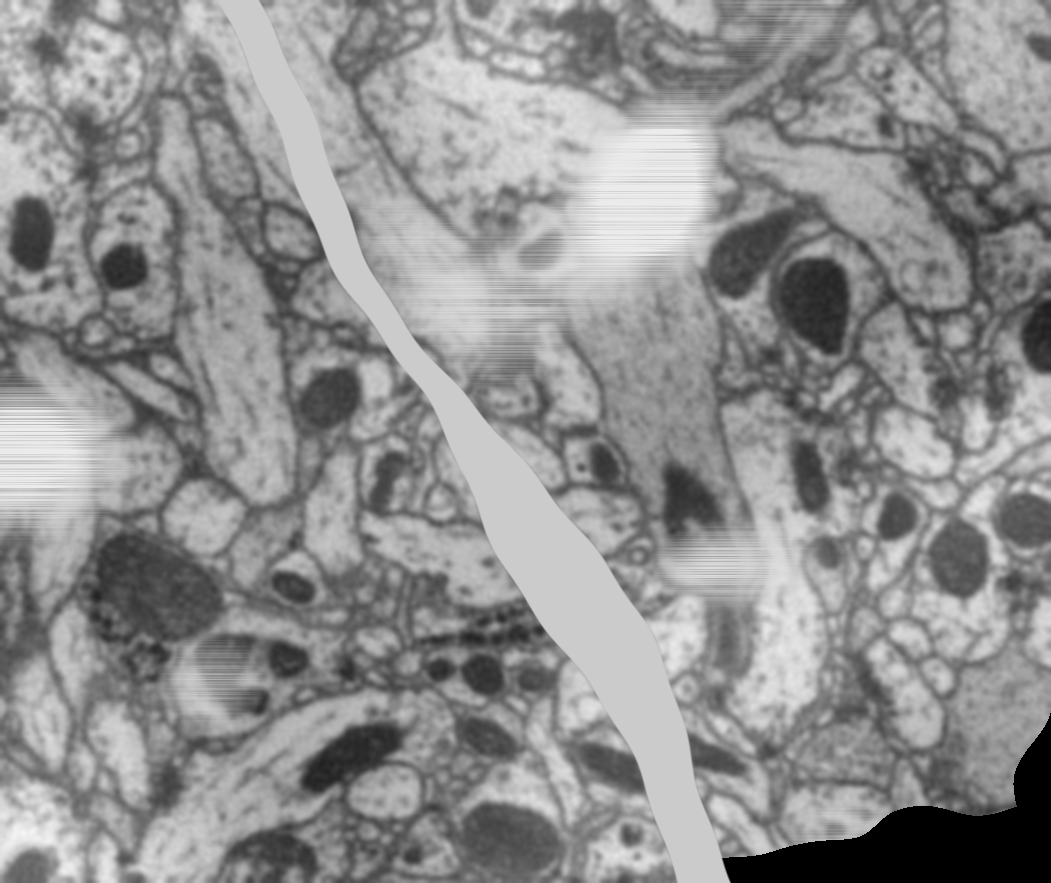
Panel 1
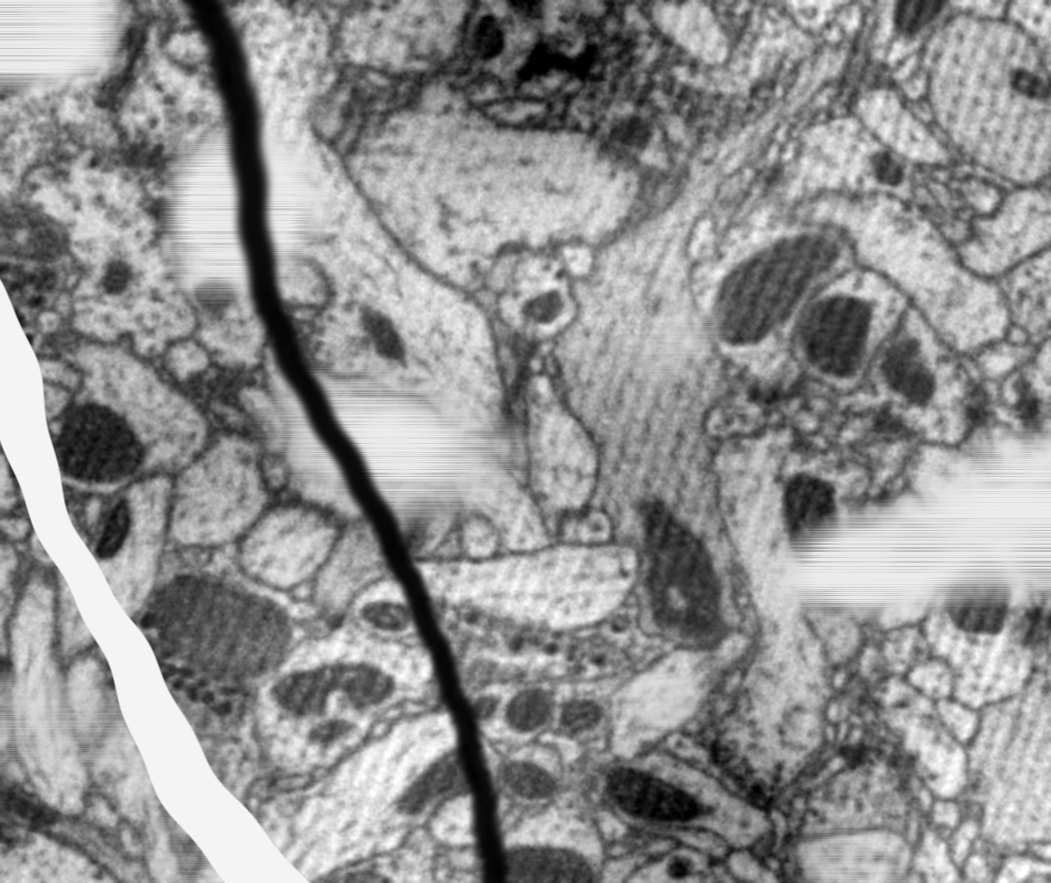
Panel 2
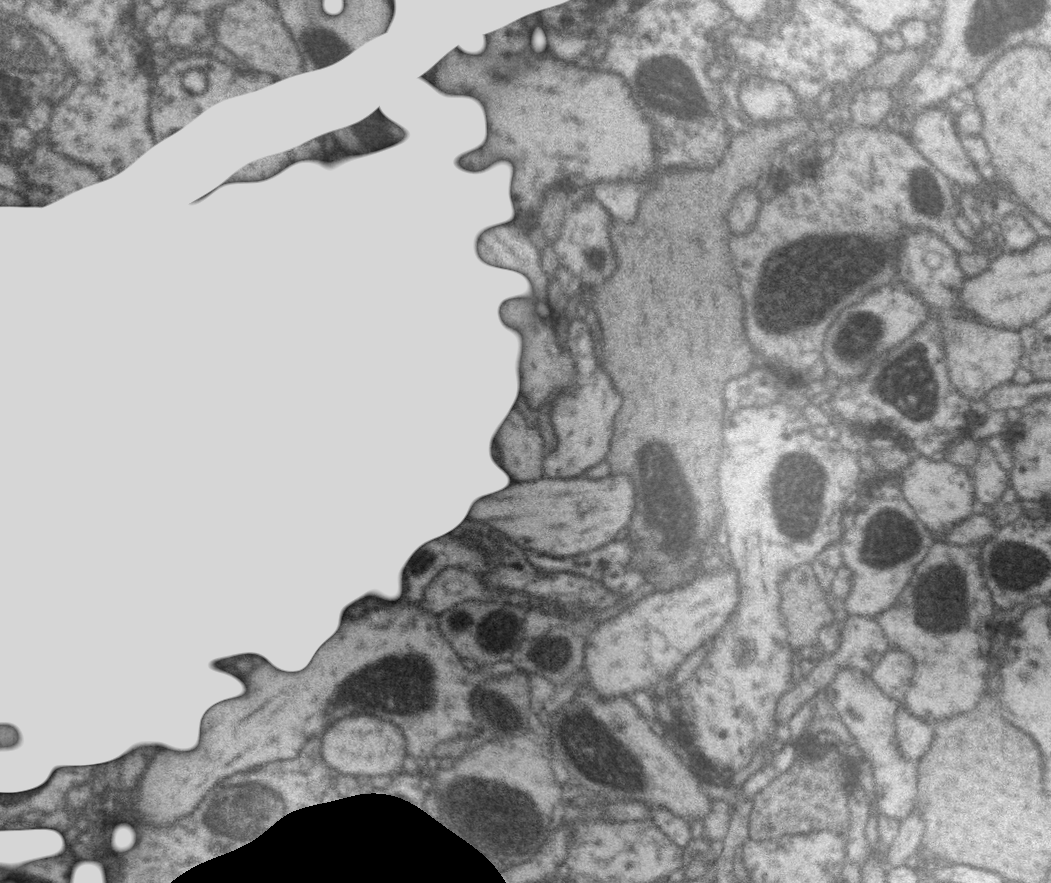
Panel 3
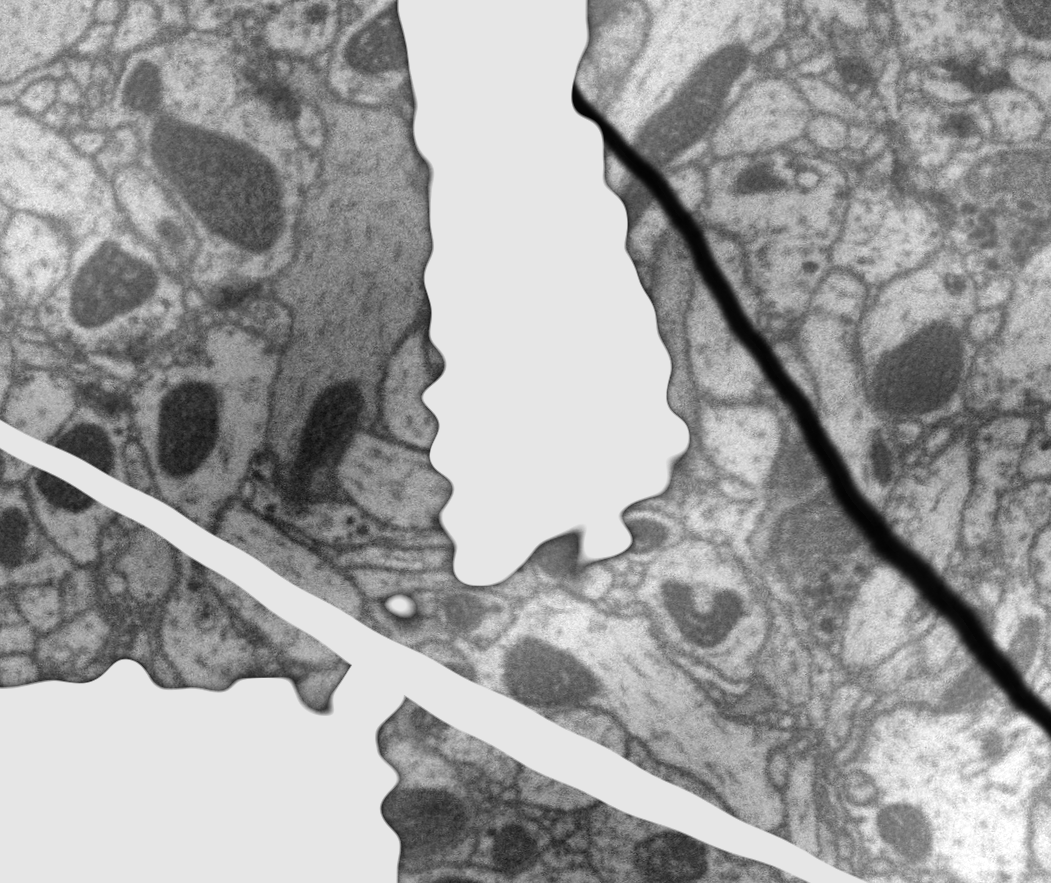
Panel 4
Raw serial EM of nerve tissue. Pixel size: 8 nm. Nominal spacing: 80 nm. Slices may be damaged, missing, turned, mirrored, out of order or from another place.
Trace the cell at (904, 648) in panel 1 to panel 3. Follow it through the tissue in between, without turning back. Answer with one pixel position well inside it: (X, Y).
(891, 677)

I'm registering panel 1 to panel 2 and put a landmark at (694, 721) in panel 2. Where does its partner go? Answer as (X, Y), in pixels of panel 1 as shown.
(703, 659)

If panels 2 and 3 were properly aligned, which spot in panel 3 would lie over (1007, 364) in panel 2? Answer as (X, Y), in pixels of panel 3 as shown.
(1002, 399)

